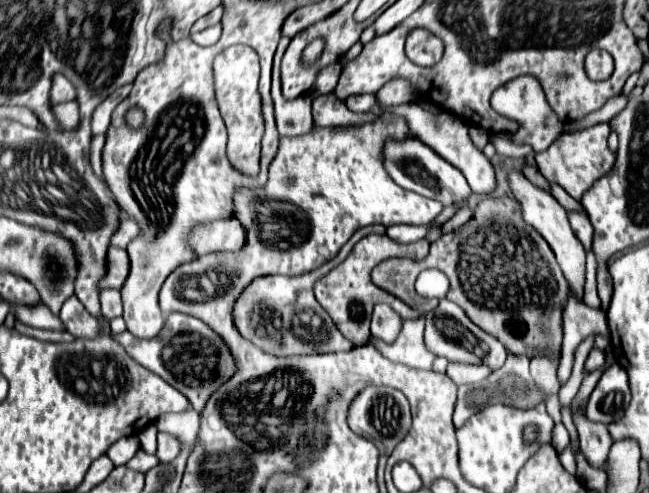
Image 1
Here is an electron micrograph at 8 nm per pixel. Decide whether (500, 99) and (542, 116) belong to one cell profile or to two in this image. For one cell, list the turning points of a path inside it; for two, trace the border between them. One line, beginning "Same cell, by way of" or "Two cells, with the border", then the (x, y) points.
Same cell, by way of (521, 115)

